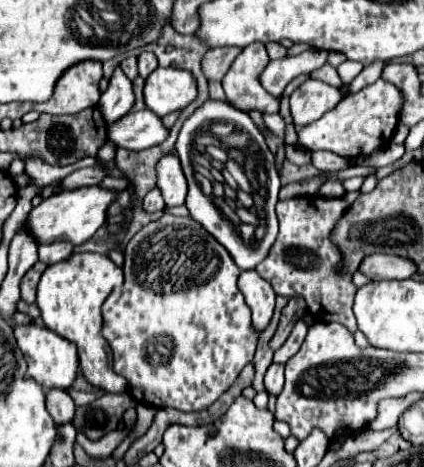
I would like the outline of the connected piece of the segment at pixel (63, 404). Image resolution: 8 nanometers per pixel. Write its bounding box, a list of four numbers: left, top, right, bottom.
[47,390,75,426]

